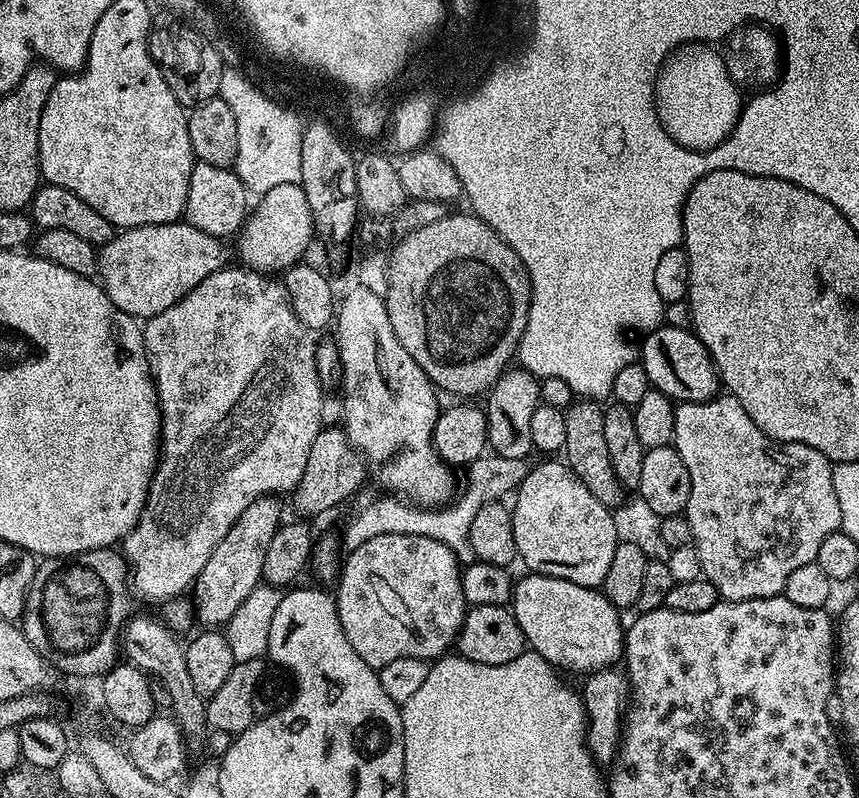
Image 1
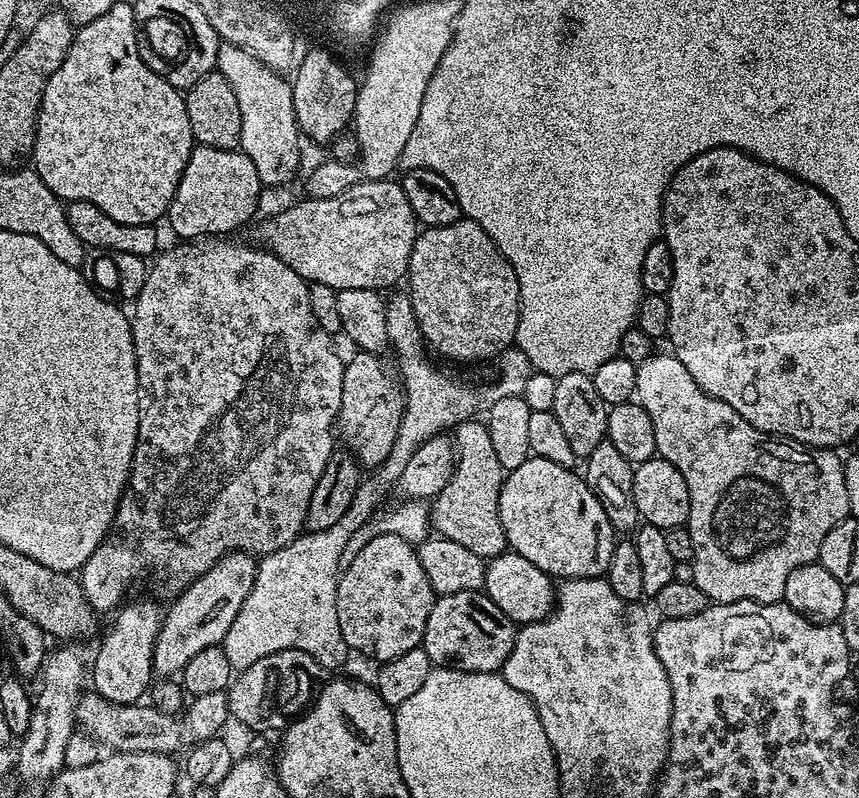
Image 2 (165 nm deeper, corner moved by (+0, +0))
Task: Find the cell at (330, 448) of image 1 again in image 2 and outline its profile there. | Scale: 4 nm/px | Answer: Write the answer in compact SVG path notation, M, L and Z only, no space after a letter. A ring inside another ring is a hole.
M357 351L355 355L344 366L338 432L348 443L345 444L347 451L365 469L375 470L386 462L390 450L394 450L394 438L398 438L398 426L404 417L404 385L397 373L393 369L392 373L380 361L377 353Z

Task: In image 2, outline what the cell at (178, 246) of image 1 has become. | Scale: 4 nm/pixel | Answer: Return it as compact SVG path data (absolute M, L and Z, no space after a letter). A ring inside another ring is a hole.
M395 179L361 180L334 198L303 198L289 206L285 212L264 220L256 228L257 245L272 252L294 274L308 281L309 285L330 286L337 292L342 290L392 290L408 275L408 263L412 247L418 235L418 221L410 202L406 202L403 183Z

